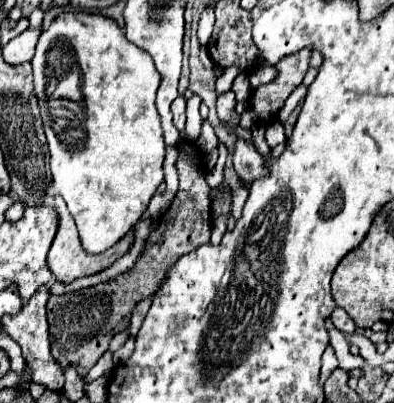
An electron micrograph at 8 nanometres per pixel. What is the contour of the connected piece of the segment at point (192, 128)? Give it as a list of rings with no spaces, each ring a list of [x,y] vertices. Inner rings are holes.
[[[193,95],[191,99],[187,99],[187,123],[185,123],[185,137],[189,141],[197,141],[201,137],[201,125],[203,119],[199,112],[199,105],[201,105],[201,97]]]

